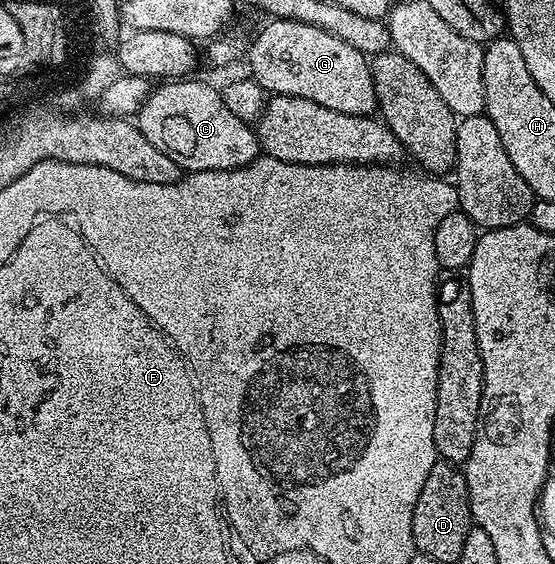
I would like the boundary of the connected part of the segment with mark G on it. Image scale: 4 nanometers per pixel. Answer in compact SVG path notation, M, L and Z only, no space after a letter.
M270 18L269 24L253 39L253 44L248 44L249 71L252 80L270 96L290 95L303 97L323 105L323 109L335 109L335 113L347 113L358 117L369 117L377 111L377 98L375 85L371 81L370 60L347 45L347 41L339 41L339 37L331 37L323 29L315 25L303 25L302 22L290 19Z

